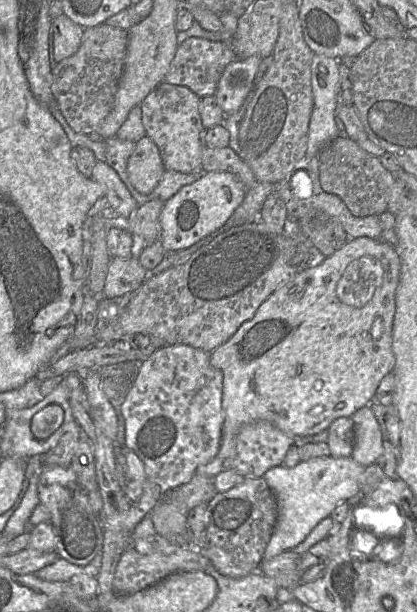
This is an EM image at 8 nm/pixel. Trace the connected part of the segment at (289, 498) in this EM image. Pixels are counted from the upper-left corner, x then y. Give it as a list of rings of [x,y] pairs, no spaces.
[[[330,456],[301,461],[293,468],[283,465],[268,470],[263,477],[275,494],[278,519],[263,560],[293,550],[323,519],[329,517],[341,502],[354,501],[360,494],[360,477],[365,469],[366,467],[352,457]]]

